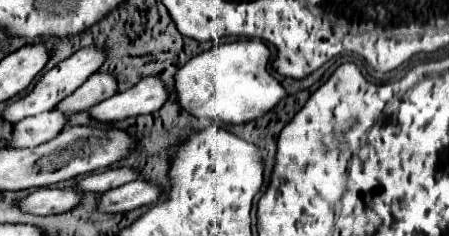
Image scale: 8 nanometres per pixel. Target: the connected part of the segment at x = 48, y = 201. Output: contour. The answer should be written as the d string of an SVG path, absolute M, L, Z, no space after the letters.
M40 188L28 194L28 198L20 200L22 210L38 216L50 216L50 214L62 214L70 212L76 206L80 206L82 194L74 190L60 190L60 188Z

